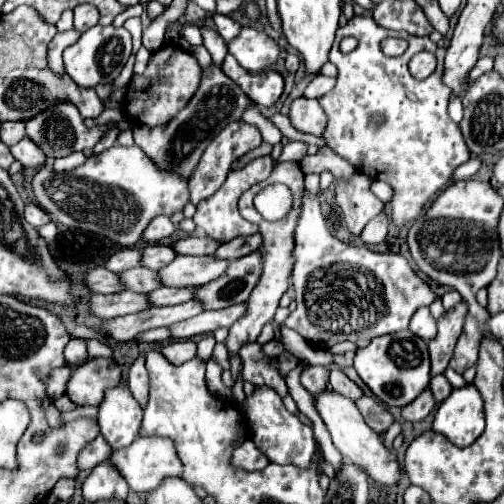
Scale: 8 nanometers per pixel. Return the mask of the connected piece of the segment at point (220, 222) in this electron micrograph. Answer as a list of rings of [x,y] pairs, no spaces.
[[[269,155],[253,159],[249,165],[245,165],[245,167],[239,169],[239,171],[231,171],[229,177],[227,177],[227,181],[223,183],[223,187],[221,187],[215,195],[211,195],[209,199],[201,201],[201,205],[197,207],[197,213],[195,213],[195,217],[193,217],[197,229],[201,229],[205,235],[209,235],[211,239],[215,239],[215,241],[219,241],[219,243],[227,243],[227,241],[231,241],[231,239],[235,239],[235,237],[255,235],[255,233],[257,233],[257,225],[255,225],[255,223],[249,223],[249,221],[245,221],[245,219],[241,217],[241,213],[239,213],[239,209],[237,209],[237,201],[239,201],[239,197],[243,195],[243,191],[247,191],[251,185],[267,179],[271,171],[273,171],[273,159],[271,159]]]

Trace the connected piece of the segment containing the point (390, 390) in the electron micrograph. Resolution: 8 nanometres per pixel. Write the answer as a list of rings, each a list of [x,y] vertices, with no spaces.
[[[409,329],[375,337],[365,349],[357,349],[353,367],[359,373],[359,377],[363,379],[363,383],[387,407],[409,405],[413,399],[419,397],[419,393],[429,385],[429,379],[431,379],[427,343],[421,337],[413,337],[413,333],[409,333]]]

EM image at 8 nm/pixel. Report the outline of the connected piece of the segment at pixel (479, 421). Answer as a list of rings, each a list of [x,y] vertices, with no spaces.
[[[473,385],[455,389],[433,417],[431,431],[445,435],[457,447],[469,447],[485,429],[483,399]]]

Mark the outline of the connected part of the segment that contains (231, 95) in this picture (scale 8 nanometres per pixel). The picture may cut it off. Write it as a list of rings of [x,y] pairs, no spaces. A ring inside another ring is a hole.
[[[215,63],[201,73],[201,83],[191,97],[191,101],[165,125],[159,127],[147,127],[147,125],[135,125],[133,137],[135,145],[139,145],[161,169],[169,169],[175,173],[181,173],[183,177],[189,177],[207,145],[213,141],[213,137],[229,123],[243,117],[245,109],[251,105],[249,97],[241,91],[239,85],[235,85]]]

